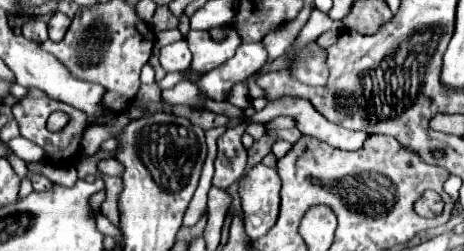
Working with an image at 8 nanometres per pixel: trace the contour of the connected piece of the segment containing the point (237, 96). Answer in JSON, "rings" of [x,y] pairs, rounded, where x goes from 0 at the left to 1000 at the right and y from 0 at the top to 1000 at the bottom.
{"rings":[[[530,327],[509,335],[504,359],[500,359],[500,375],[496,375],[496,390],[491,390],[491,406],[500,406],[504,422],[513,422],[513,430],[522,430],[522,438],[534,430],[534,422],[543,414],[539,375],[534,375],[534,335],[530,335]]]}

